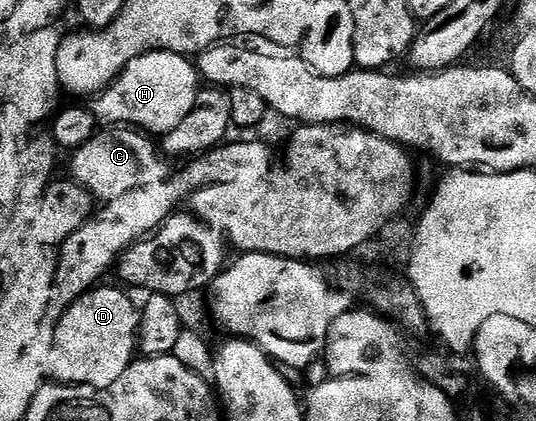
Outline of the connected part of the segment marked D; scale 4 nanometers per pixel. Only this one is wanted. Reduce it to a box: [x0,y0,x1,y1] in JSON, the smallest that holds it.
[45,287,140,389]

